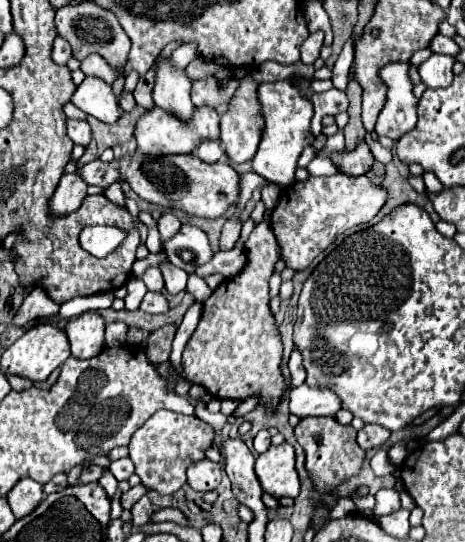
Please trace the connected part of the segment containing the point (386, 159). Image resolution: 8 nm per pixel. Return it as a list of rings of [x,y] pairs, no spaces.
[[[371,132],[366,133],[365,142],[369,147],[372,147],[372,153],[374,153],[376,161],[380,161],[380,163],[384,163],[384,165],[388,165],[388,163],[392,161],[392,151],[386,149],[386,147],[382,147],[378,141],[372,141]]]

